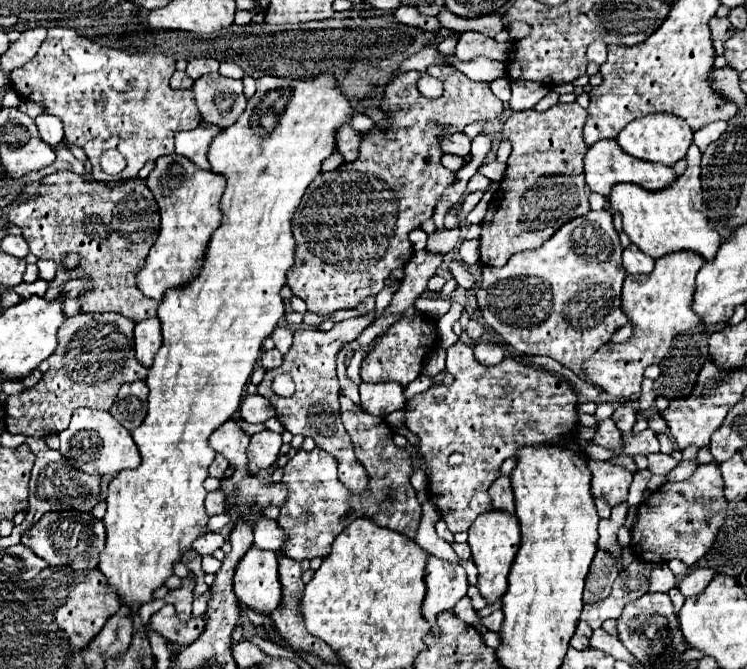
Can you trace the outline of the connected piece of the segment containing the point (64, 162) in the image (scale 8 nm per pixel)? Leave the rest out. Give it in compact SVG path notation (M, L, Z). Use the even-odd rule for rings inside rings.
M59 145L55 151L57 151L57 159L55 159L55 163L53 163L53 169L55 169L55 171L69 169L69 171L75 171L75 173L79 173L79 175L85 173L83 163L77 161L77 159L73 157L73 153L71 153L65 145Z

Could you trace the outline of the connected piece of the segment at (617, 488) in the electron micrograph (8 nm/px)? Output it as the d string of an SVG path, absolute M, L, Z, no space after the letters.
M589 461L589 469L593 475L591 491L595 497L605 495L611 507L627 499L627 489L633 481L631 471L607 461Z

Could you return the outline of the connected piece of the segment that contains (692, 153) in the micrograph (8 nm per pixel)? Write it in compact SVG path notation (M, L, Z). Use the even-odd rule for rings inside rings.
M693 143L687 153L687 171L681 175L675 185L667 185L667 189L659 189L659 193L647 193L639 185L619 183L613 185L611 195L607 197L607 205L615 209L623 219L623 231L629 239L653 259L659 259L667 253L691 249L699 253L703 259L713 259L717 247L721 243L719 233L711 229L711 221L707 221L703 197L701 197L701 151Z

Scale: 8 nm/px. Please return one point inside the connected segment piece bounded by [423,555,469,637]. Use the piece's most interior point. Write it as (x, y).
(446, 582)

